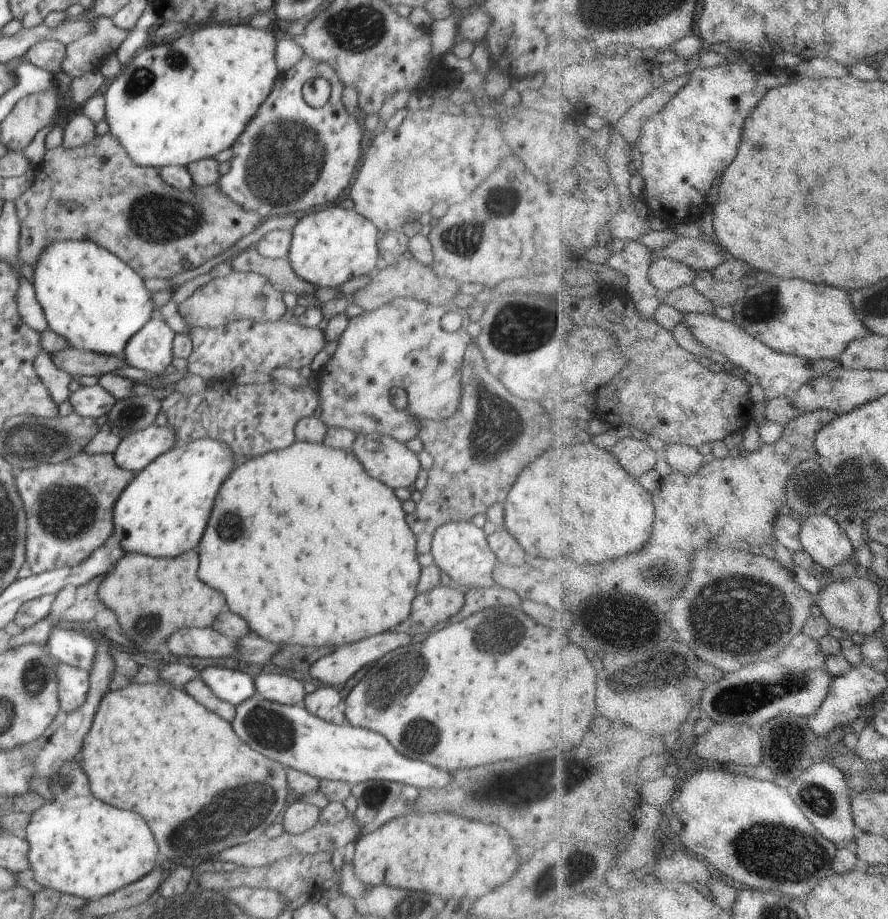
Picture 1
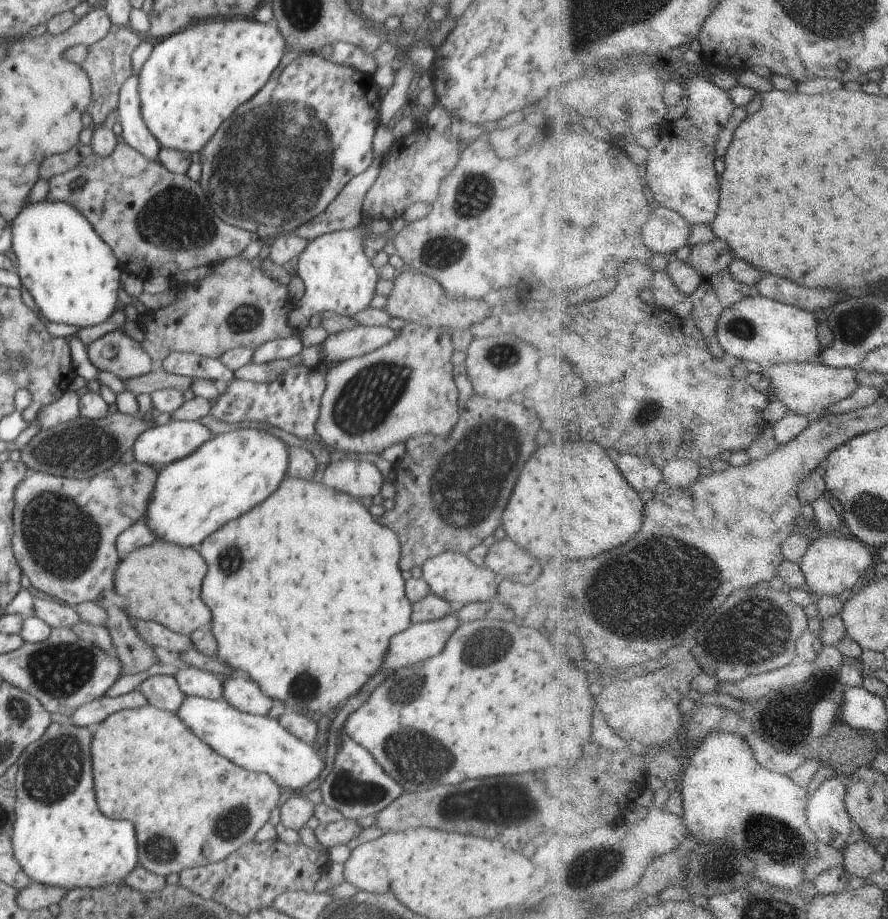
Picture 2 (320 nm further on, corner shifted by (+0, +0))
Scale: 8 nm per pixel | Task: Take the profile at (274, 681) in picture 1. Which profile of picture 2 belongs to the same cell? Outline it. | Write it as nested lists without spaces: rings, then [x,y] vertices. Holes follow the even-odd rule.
[[[234,674],[225,677],[222,683],[222,697],[230,706],[251,715],[266,715],[275,702],[259,689],[248,676]]]

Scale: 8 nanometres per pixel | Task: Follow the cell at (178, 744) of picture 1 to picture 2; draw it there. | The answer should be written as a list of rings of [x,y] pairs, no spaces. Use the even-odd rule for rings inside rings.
[[[147,704],[133,709],[122,709],[111,714],[93,729],[91,755],[94,768],[94,790],[98,798],[98,808],[102,814],[114,820],[130,820],[136,828],[138,844],[138,862],[146,870],[166,877],[168,874],[179,874],[184,869],[203,867],[224,860],[229,854],[238,850],[242,845],[252,841],[256,832],[268,822],[270,812],[280,802],[281,787],[266,773],[249,771],[230,762],[226,757],[216,754],[205,742],[202,742],[176,715],[169,710]]]

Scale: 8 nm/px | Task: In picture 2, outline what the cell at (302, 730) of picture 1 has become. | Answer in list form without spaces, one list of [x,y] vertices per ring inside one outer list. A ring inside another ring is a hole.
[[[186,695],[175,715],[216,754],[249,771],[266,773],[281,788],[299,792],[310,784],[325,767],[322,758],[309,743],[302,742],[279,724],[278,720],[243,713],[224,699]]]

